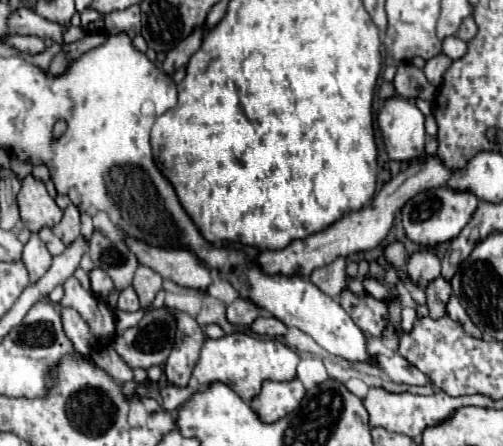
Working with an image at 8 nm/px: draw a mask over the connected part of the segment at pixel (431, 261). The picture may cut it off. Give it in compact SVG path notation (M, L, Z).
M419 250L409 256L405 270L409 280L417 284L421 290L425 290L427 284L441 276L441 262L431 250Z

